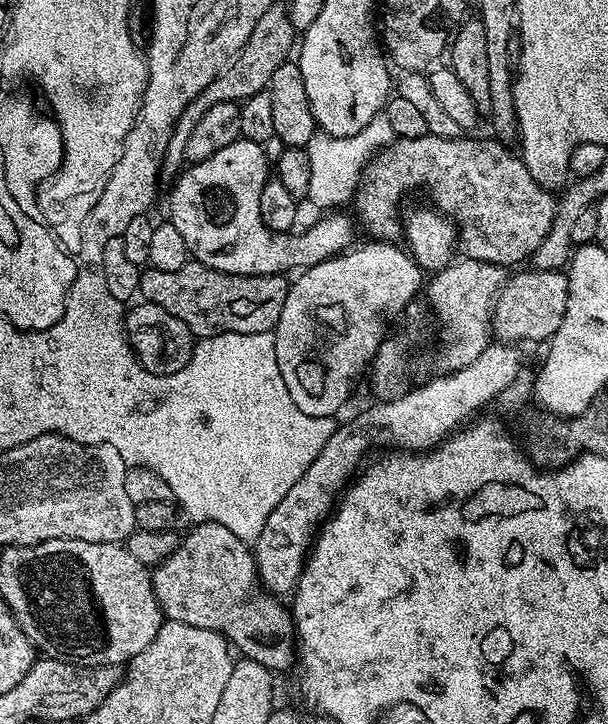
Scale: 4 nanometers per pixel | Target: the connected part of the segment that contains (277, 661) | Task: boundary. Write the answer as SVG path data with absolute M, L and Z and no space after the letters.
M206 522L189 527L178 550L151 573L156 601L167 619L221 632L241 657L258 662L273 674L297 663L296 624L289 605L262 587L253 549L226 526Z

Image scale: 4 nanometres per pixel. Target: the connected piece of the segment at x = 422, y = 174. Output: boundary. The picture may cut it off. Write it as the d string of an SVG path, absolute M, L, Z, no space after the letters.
M426 135L422 138L410 138L409 140L401 140L399 138L392 141L386 148L381 148L375 156L368 162L366 175L361 179L360 186L356 190L354 197L354 205L356 204L356 212L354 216L357 221L369 232L373 241L395 241L402 232L402 220L398 215L396 217L396 203L403 198L404 192L412 192L415 188L425 188L428 191L428 196L433 200L431 203L437 212L449 217L455 225L458 233L458 248L465 257L469 260L477 260L478 262L490 262L501 266L509 266L508 264L516 264L520 259L531 257L535 252L536 247L546 238L546 234L550 230L550 226L554 222L554 214L556 213L557 197L551 191L542 186L538 186L538 182L534 182L534 178L530 178L530 170L526 170L523 160L515 151L510 152L501 141L495 138L489 140L464 140L460 136L454 138L442 138L441 136Z

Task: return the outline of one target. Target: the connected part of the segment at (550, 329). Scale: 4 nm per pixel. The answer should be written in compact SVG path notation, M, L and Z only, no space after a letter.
M563 271L520 272L517 276L509 275L503 288L496 294L494 301L494 336L505 344L519 345L520 340L551 341L553 334L562 326L562 318L566 318L566 298L568 297L568 277Z

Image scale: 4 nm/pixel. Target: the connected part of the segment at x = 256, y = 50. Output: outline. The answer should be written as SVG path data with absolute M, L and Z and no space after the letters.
M277 2L274 6L270 6L270 10L266 10L266 14L258 18L258 22L254 22L254 30L250 30L250 38L246 38L246 46L242 46L239 54L225 64L222 71L214 78L214 82L210 82L210 86L206 86L202 94L198 94L198 98L194 98L194 102L190 102L186 110L182 110L182 114L176 119L160 167L160 180L171 181L185 167L186 141L190 139L194 126L198 126L198 118L202 118L202 114L206 114L210 106L218 106L218 102L231 104L243 102L246 98L265 91L270 78L274 78L274 70L278 70L278 66L289 63L291 56L288 55L291 52L293 55L297 44L298 30L290 22L287 3Z

